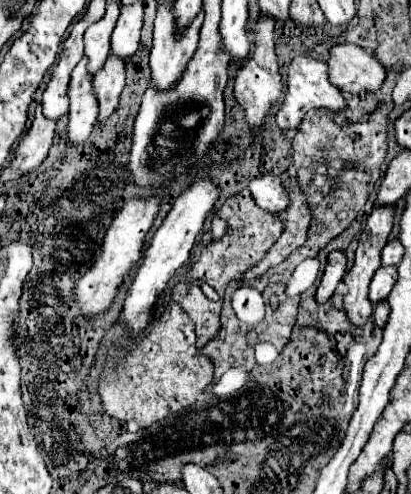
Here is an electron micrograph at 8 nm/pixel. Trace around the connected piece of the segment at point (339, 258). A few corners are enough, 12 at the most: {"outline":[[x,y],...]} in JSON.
{"outline":[[331,251],[315,299],[325,303],[343,281],[345,251]]}

